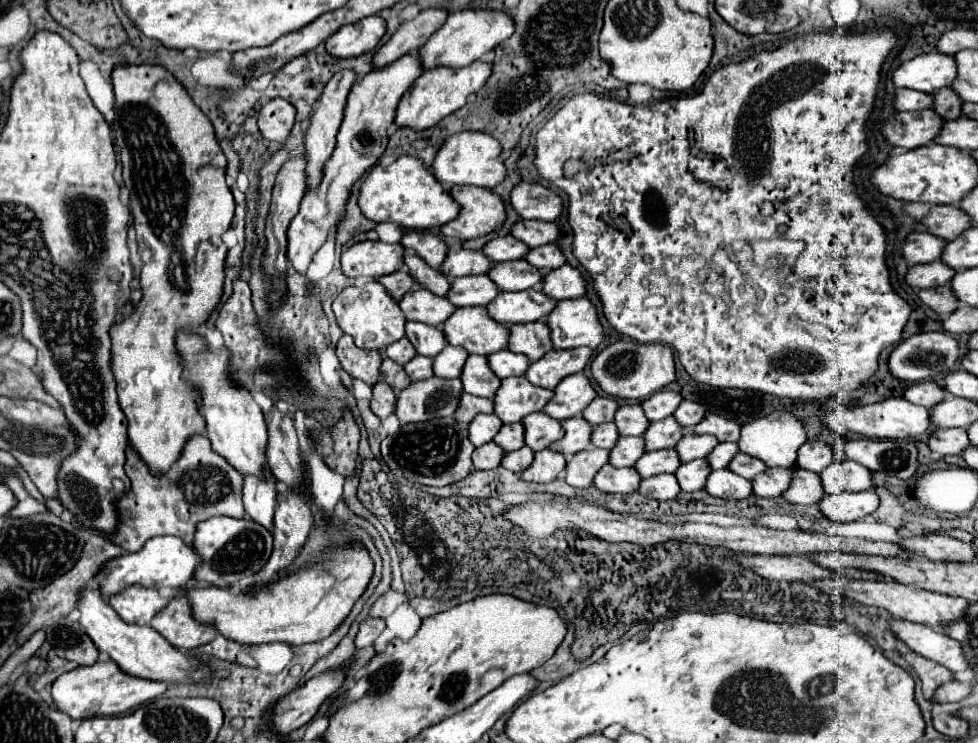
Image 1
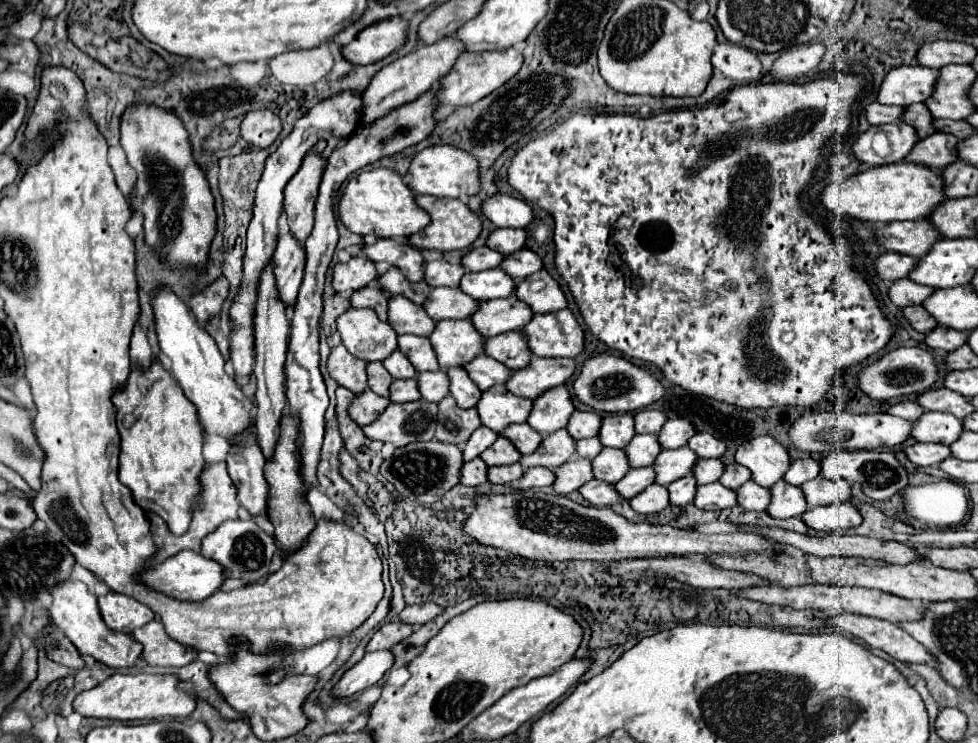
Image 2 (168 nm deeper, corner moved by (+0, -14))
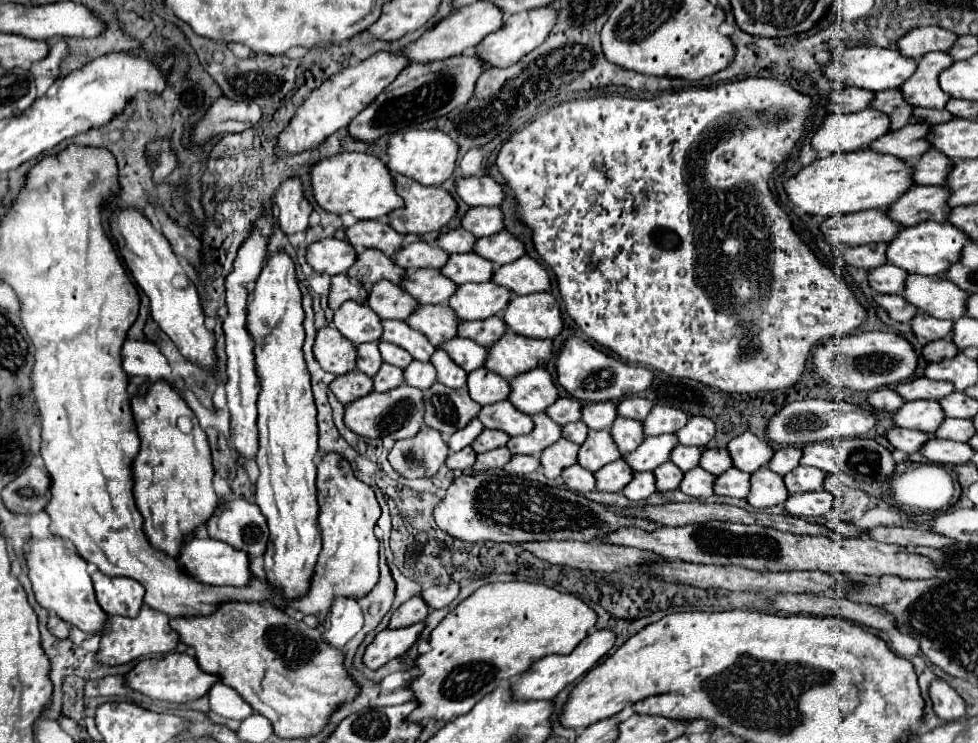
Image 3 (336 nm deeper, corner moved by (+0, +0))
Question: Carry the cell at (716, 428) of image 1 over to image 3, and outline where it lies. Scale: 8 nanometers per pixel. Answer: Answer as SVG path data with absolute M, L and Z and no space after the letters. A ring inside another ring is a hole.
M691 416L687 424L677 432L677 438L683 446L705 448L715 436L715 424L705 416Z

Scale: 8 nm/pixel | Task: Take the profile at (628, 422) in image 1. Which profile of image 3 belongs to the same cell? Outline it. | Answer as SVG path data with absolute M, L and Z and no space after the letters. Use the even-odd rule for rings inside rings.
M595 402L583 406L581 418L591 430L609 430L617 420L617 404L615 402Z

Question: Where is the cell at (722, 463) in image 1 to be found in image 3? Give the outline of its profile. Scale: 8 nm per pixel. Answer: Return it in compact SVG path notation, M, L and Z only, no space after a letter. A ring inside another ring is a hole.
M679 444L679 446L673 450L673 454L671 454L671 462L677 464L683 472L689 472L689 470L693 470L693 468L699 466L701 454L703 454L703 448L697 448L697 446L689 448L689 446L681 446L681 444Z

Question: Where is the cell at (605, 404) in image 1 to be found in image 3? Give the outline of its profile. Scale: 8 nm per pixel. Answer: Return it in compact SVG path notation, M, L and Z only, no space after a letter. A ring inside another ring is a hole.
M559 398L553 406L549 406L547 414L551 420L559 422L559 426L565 426L569 422L577 422L581 418L581 402L575 398Z

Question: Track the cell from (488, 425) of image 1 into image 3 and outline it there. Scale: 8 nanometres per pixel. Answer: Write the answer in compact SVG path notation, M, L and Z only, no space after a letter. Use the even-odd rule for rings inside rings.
M473 418L473 420L469 422L469 426L457 430L457 432L447 440L449 450L459 452L459 450L463 450L465 446L471 446L473 440L475 440L483 430L485 430L485 426L479 422L479 418Z

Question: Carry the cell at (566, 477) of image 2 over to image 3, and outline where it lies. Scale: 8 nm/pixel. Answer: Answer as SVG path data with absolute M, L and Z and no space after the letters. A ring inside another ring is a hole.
M561 438L553 446L545 448L543 454L541 454L541 470L543 470L543 474L547 478L551 478L551 480L561 478L565 468L577 464L577 452L579 452L579 444L569 442L565 438Z

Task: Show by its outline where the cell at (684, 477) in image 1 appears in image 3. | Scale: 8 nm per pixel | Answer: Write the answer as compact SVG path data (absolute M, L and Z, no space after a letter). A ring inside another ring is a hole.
M667 462L665 466L659 466L653 474L657 478L657 490L659 492L677 490L681 480L683 480L683 470L679 470L679 466L673 466L673 462Z

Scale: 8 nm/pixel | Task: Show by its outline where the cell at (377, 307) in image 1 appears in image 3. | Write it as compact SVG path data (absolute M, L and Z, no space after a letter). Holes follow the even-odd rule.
M353 300L341 304L335 310L333 324L355 346L363 342L379 342L383 334L381 318L373 314L373 310L369 310L367 304L359 304Z

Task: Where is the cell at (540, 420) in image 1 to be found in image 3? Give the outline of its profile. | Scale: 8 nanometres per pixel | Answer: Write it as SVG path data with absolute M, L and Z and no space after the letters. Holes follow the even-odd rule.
M497 402L483 406L477 418L483 422L485 428L503 430L509 436L523 436L533 430L533 420L527 414L521 414L511 402Z

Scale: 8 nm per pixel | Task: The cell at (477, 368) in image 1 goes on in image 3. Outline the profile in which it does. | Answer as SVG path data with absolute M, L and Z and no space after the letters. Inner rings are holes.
M437 348L433 358L431 358L431 364L437 368L437 380L449 388L465 388L467 386L467 372L461 370L461 366L457 366L451 356Z

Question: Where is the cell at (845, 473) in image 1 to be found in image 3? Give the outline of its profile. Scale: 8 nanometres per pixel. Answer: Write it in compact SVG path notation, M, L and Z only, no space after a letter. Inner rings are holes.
M797 466L789 474L785 474L785 484L789 494L799 494L799 492L813 492L821 490L825 480L825 472L809 466Z

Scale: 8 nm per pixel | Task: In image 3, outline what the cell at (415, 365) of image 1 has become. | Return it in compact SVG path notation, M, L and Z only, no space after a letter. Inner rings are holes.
M383 364L381 370L377 372L377 376L373 376L373 388L377 392L387 392L387 390L393 390L401 384L405 384L403 370L397 366L391 366L391 364Z

